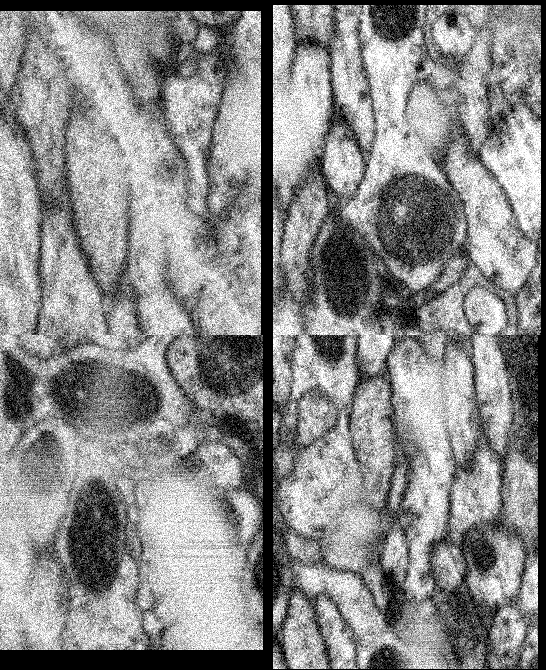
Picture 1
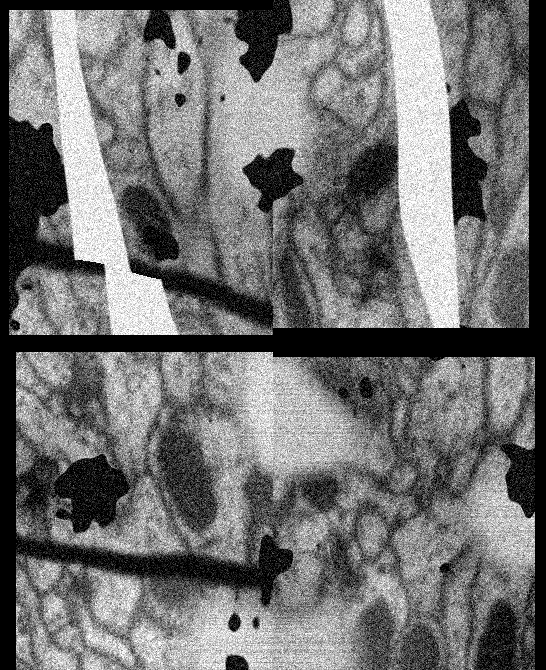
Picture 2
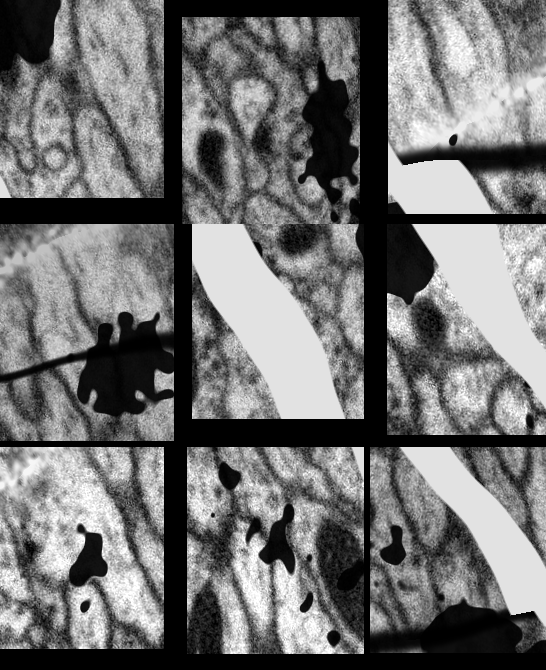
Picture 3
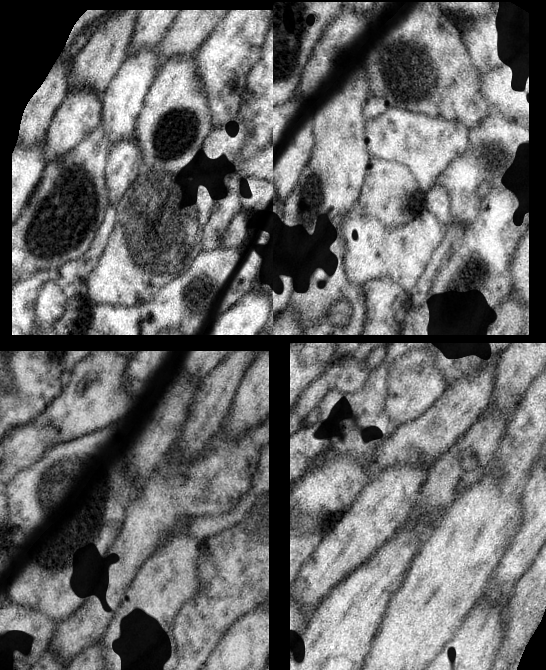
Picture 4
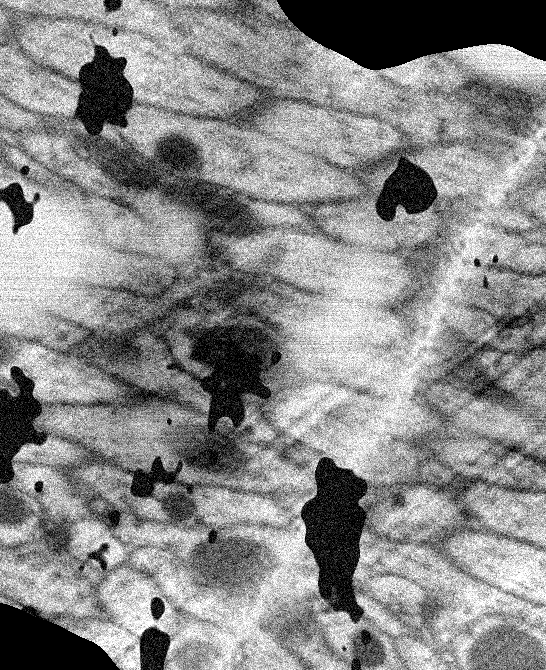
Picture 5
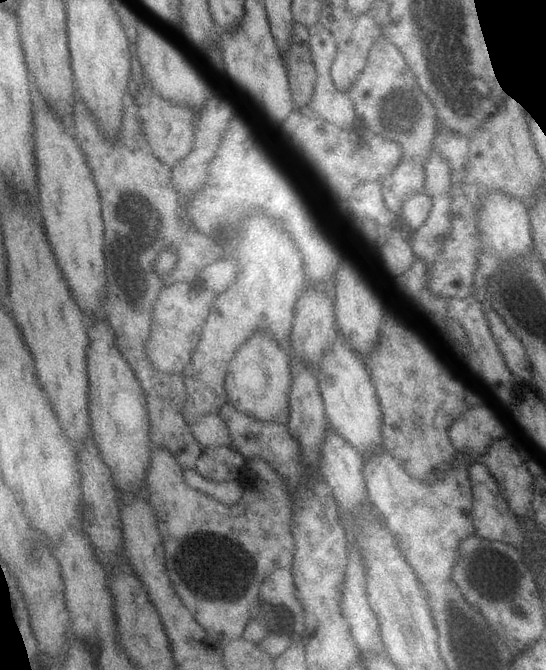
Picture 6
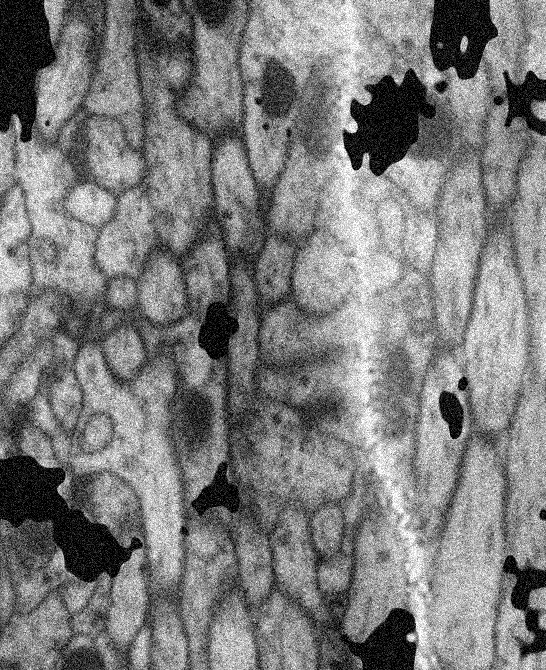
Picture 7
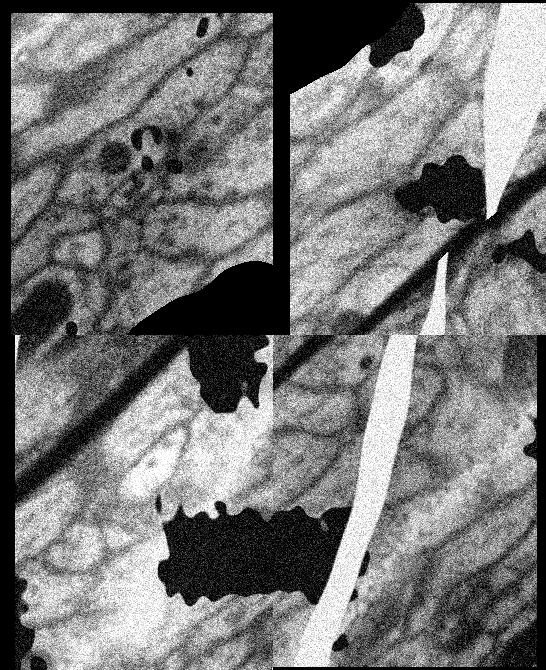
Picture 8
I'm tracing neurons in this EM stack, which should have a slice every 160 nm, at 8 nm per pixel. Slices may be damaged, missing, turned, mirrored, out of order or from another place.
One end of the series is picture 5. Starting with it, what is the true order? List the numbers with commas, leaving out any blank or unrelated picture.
5, 8, 3, 7, 6, 2, 4, 1

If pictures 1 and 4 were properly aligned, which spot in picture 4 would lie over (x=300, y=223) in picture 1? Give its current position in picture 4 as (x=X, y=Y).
(x=122, y=500)

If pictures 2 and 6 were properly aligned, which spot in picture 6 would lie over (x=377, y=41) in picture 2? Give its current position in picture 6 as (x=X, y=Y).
(x=189, y=445)

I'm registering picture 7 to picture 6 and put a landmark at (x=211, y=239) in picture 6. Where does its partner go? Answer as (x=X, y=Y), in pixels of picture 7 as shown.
(x=328, y=444)

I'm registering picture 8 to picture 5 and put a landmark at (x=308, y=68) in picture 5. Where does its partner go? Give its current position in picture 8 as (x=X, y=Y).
(x=341, y=168)

